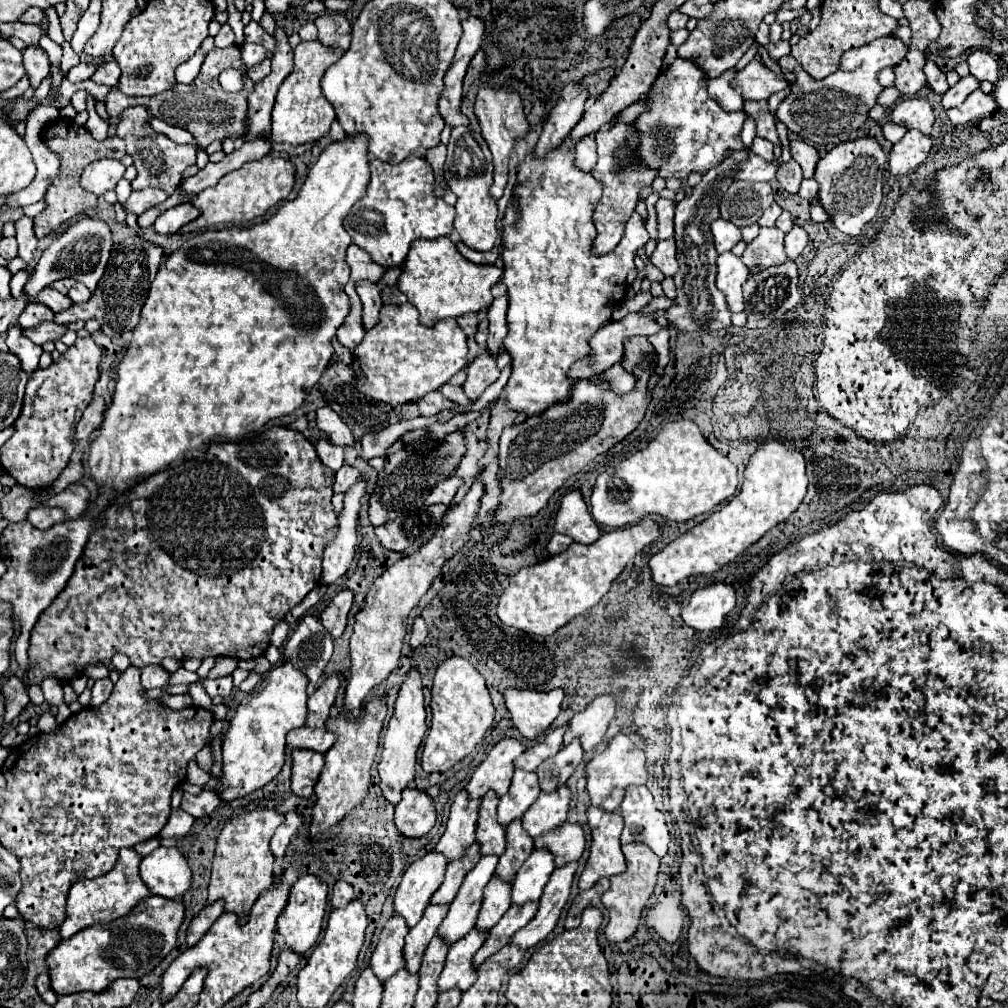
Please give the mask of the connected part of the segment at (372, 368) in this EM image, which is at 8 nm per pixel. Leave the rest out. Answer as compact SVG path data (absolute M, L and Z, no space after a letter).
M385 304L381 322L367 330L353 352L353 372L359 390L391 406L417 400L467 366L467 338L455 318L445 318L432 327L419 324L419 312L413 304Z

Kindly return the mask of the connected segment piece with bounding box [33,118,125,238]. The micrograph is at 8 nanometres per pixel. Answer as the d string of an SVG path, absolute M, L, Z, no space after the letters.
M57 118L57 120L49 122L41 132L41 138L47 144L49 150L59 154L61 166L59 166L57 178L47 188L47 194L45 194L47 206L45 206L45 210L33 218L33 232L35 232L37 238L43 238L43 236L51 234L63 222L71 220L73 216L77 216L77 214L81 214L87 208L93 208L97 204L97 196L93 196L91 192L81 190L81 186L79 186L79 178L81 178L81 172L85 170L85 166L89 166L91 162L101 160L105 156L111 156L111 158L123 158L125 156L125 142L119 136L111 136L111 138L105 138L105 140L99 142L87 132L87 128L77 126L73 120L67 120L67 118L61 118L61 120Z

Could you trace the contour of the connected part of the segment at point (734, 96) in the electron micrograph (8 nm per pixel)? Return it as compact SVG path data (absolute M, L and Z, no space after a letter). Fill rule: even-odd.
M731 68L731 70L725 70L719 78L709 78L709 80L707 80L709 96L711 96L723 110L729 110L729 112L743 108L741 90L737 90L737 88L731 86L731 80L733 80L735 74L737 74L737 70Z

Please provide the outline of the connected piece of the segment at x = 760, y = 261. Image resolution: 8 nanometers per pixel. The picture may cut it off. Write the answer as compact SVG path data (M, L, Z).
M761 228L759 236L753 242L749 242L745 252L741 254L741 260L749 268L749 272L755 266L765 270L765 268L783 264L787 260L783 238L785 234L779 228Z

